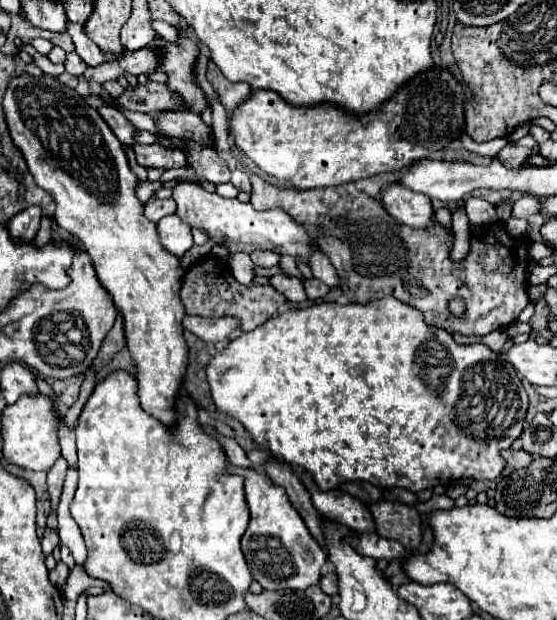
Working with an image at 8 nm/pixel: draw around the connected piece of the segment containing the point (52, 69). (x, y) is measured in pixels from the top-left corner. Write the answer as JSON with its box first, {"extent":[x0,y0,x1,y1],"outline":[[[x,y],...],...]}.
{"extent":[22,44,65,77],"outline":[[[31,44],[23,45],[22,50],[30,54],[34,60],[34,63],[45,73],[53,77],[65,72],[64,64],[54,64],[46,56],[38,53]]]}

